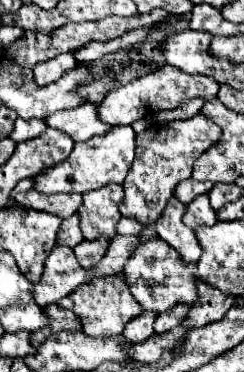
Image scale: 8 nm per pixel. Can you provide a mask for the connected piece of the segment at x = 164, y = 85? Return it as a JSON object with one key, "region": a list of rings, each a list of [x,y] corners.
{"region":[[[163,65],[159,71],[153,71],[145,77],[133,79],[125,87],[111,91],[99,105],[99,119],[107,125],[131,125],[135,119],[143,119],[151,111],[157,113],[163,109],[175,109],[183,101],[193,99],[193,97],[201,97],[205,101],[211,101],[217,97],[219,89],[219,83],[212,77],[200,74],[189,75],[177,67]]]}

